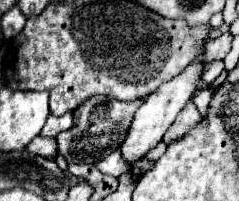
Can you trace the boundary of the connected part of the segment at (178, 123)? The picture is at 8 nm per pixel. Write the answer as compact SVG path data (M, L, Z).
M188 103L188 105L180 111L180 115L176 117L176 121L170 125L170 129L164 133L164 143L170 143L170 139L172 139L172 141L178 139L180 133L184 133L188 127L196 125L198 119L202 119L202 115L198 113L196 105L194 105L194 103Z

